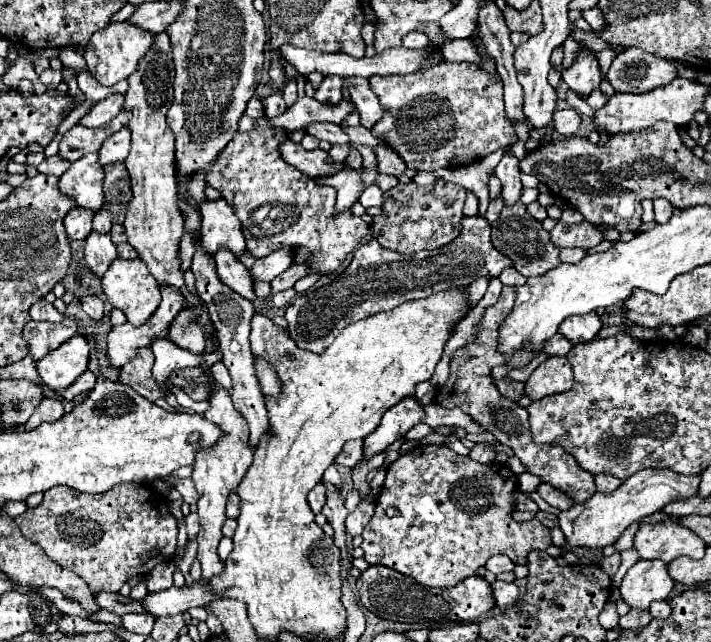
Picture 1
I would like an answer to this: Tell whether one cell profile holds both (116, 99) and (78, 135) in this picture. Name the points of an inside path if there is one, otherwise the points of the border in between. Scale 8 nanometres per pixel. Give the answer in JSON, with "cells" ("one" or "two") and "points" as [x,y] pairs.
{"cells":"two","points":[[80,123],[83,126],[91,128],[104,126],[105,124],[108,124],[117,114],[119,114],[119,112],[122,109],[124,109]]}

